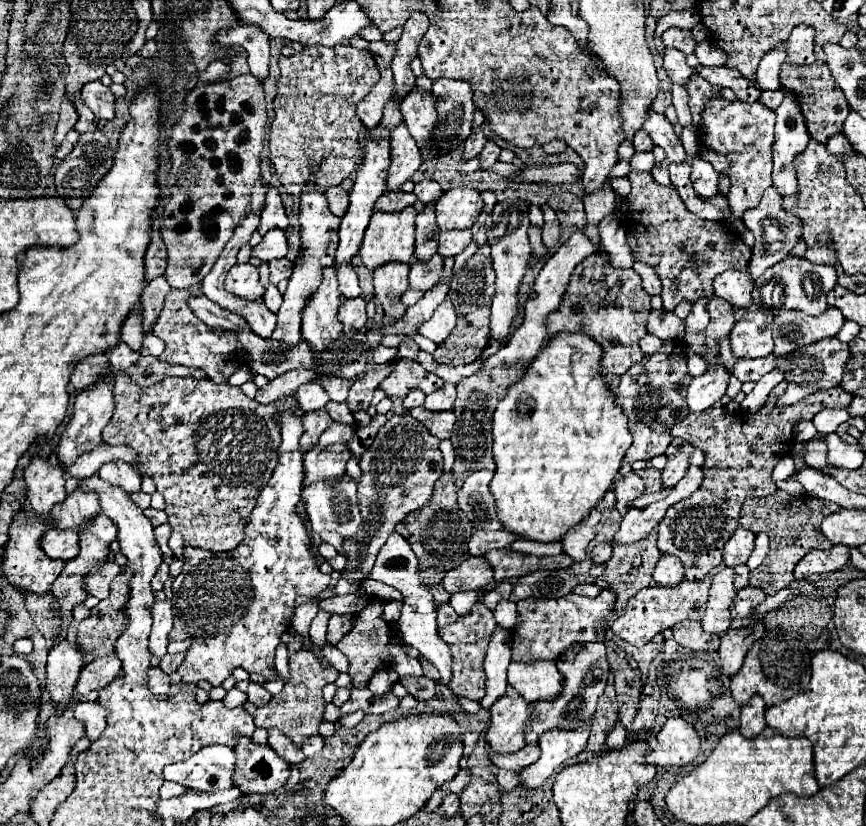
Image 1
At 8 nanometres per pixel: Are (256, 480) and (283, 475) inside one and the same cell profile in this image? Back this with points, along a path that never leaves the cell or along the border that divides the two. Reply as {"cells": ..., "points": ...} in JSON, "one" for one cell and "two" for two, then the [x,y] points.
{"cells":"two","points":[[243,533],[251,518],[251,513],[256,507],[259,493],[268,485],[279,460],[281,434],[278,424],[275,422]]}

